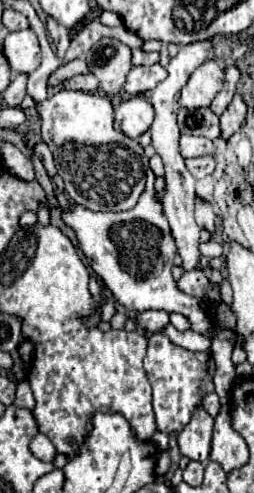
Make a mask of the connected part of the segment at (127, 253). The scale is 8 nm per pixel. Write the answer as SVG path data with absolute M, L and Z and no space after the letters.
M148 171L146 189L134 209L120 213L94 213L80 205L70 205L70 211L62 211L62 219L68 227L74 229L80 249L90 261L90 267L106 283L106 287L122 307L126 307L128 311L162 309L168 313L182 313L188 319L192 331L208 339L214 339L218 335L220 323L214 319L214 315L206 311L200 299L178 291L176 281L170 275L176 245L162 211L162 203L154 197L152 171Z

